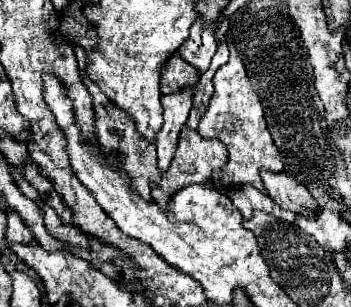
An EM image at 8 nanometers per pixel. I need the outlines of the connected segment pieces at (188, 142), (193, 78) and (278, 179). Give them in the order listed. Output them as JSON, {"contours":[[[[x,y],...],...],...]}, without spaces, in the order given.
{"contours":[[[[184,127],[180,133],[178,149],[174,153],[174,161],[172,161],[170,169],[162,175],[160,185],[152,187],[152,199],[156,203],[160,203],[162,209],[168,209],[168,203],[174,193],[178,193],[180,189],[188,187],[188,185],[194,185],[194,183],[206,185],[208,179],[214,177],[214,173],[224,167],[224,163],[228,163],[228,151],[218,139],[202,139],[196,131],[188,131],[188,127]]],[[[178,53],[168,61],[168,71],[164,71],[164,83],[160,83],[162,93],[178,93],[182,89],[196,89],[200,75],[196,67],[186,63]]],[[[262,171],[262,181],[268,189],[268,197],[276,201],[282,209],[294,211],[296,215],[304,215],[308,219],[316,219],[320,213],[318,203],[314,197],[308,193],[308,189],[298,183],[294,177],[288,173],[272,173],[272,171]]]]}

